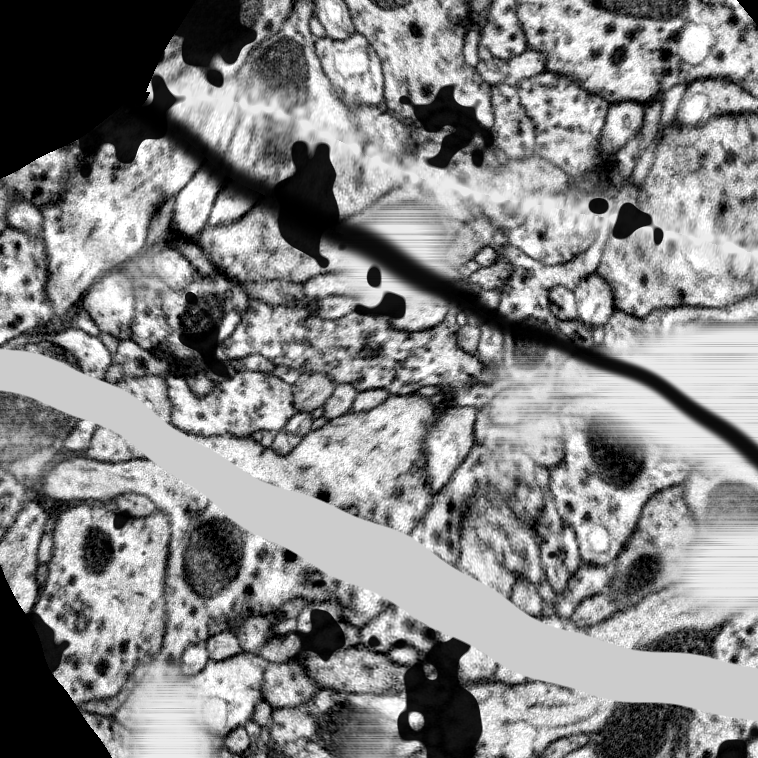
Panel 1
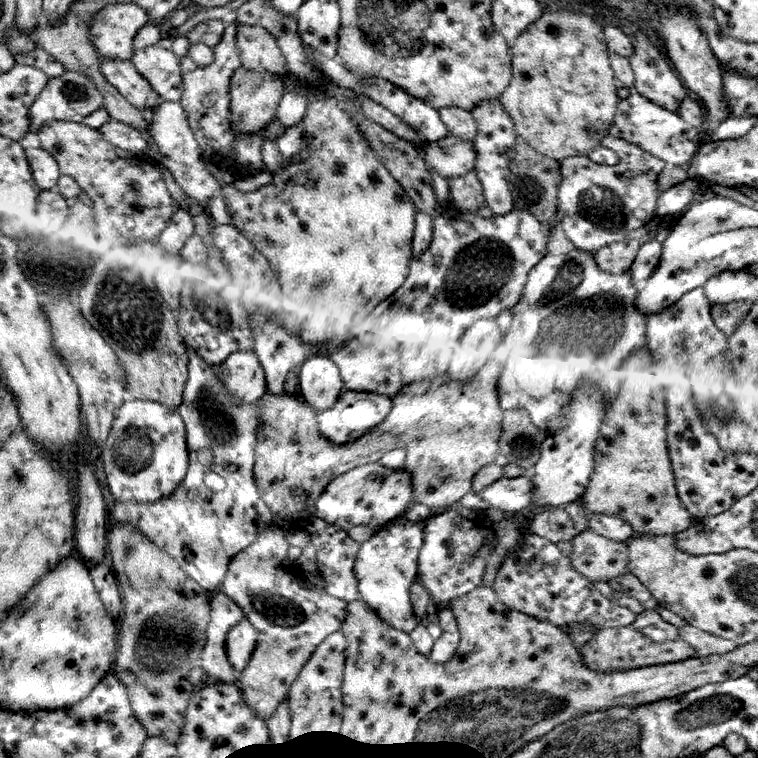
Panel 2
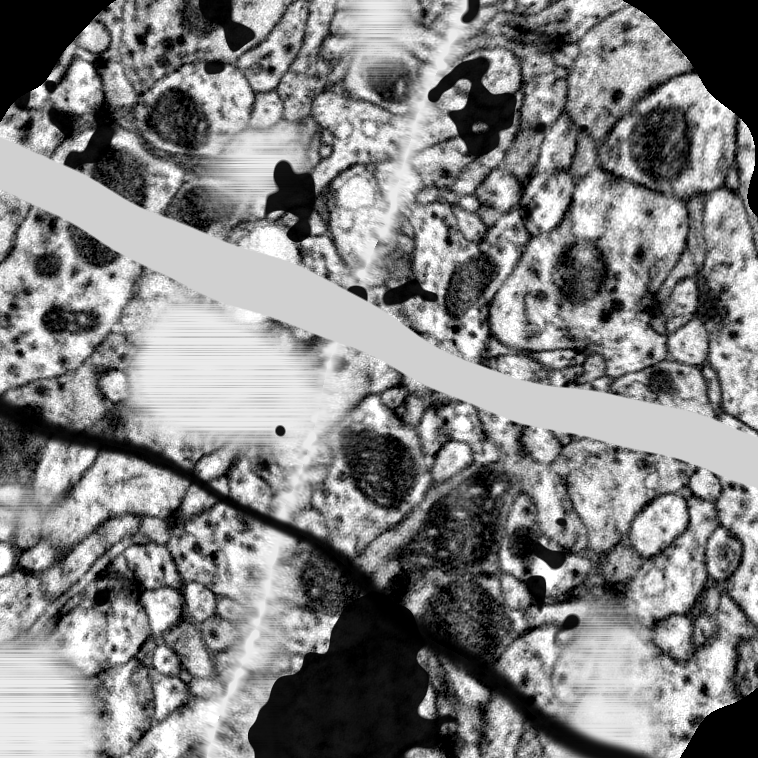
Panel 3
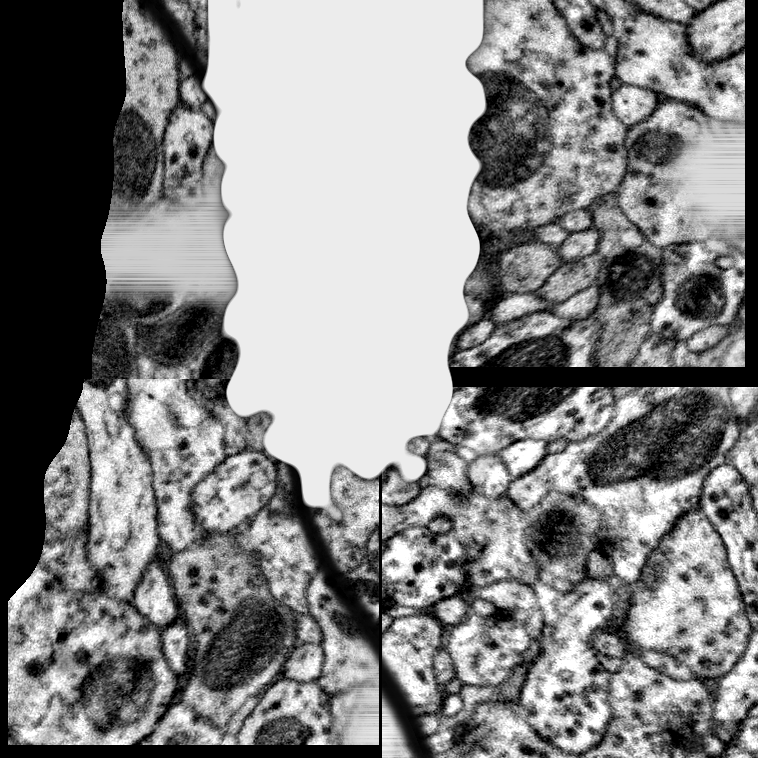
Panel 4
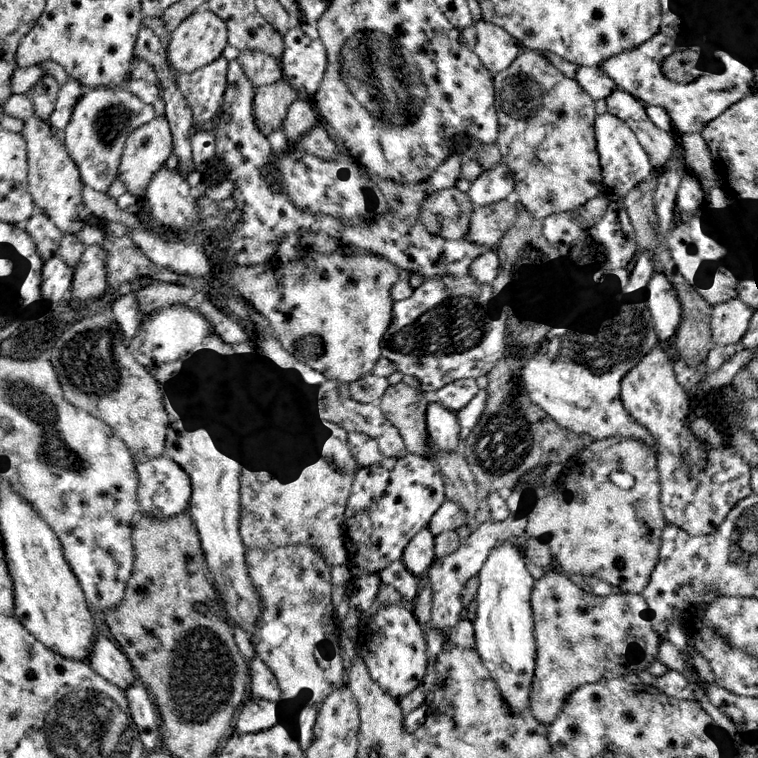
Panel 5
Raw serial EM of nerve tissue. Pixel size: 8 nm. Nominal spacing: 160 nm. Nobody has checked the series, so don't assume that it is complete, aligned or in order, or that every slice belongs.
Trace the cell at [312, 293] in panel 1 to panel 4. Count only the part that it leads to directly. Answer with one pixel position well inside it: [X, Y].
[667, 435]

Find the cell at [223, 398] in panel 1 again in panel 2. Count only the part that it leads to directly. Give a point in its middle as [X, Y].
[497, 130]

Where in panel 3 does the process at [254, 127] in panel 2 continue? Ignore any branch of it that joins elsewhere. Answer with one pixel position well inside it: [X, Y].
[498, 190]

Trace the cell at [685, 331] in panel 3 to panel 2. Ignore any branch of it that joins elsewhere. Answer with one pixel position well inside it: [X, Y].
[516, 12]

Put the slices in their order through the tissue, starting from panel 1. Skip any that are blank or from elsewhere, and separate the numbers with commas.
1, 2, 4, 5, 3

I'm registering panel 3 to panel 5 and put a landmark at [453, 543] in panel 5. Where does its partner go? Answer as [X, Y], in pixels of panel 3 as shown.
[225, 638]

